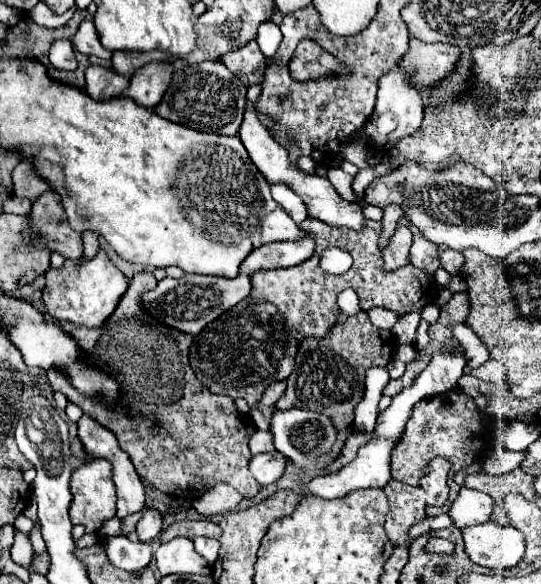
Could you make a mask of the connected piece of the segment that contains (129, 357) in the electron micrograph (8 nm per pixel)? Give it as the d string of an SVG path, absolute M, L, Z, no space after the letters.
M136 273L116 311L98 329L70 323L64 325L90 361L118 379L124 409L132 415L154 417L156 423L144 421L142 417L124 417L122 411L110 413L100 401L74 391L74 387L56 371L46 373L48 385L52 391L64 393L68 401L76 403L100 425L108 427L116 435L120 449L130 455L136 473L162 493L194 501L216 483L230 483L246 499L256 497L260 485L254 483L254 477L248 473L248 461L252 457L248 441L254 435L256 425L250 421L250 415L240 415L234 407L234 399L210 393L196 379L188 365L190 335L162 327L142 313L138 297L140 293L154 289L156 283L152 273Z

